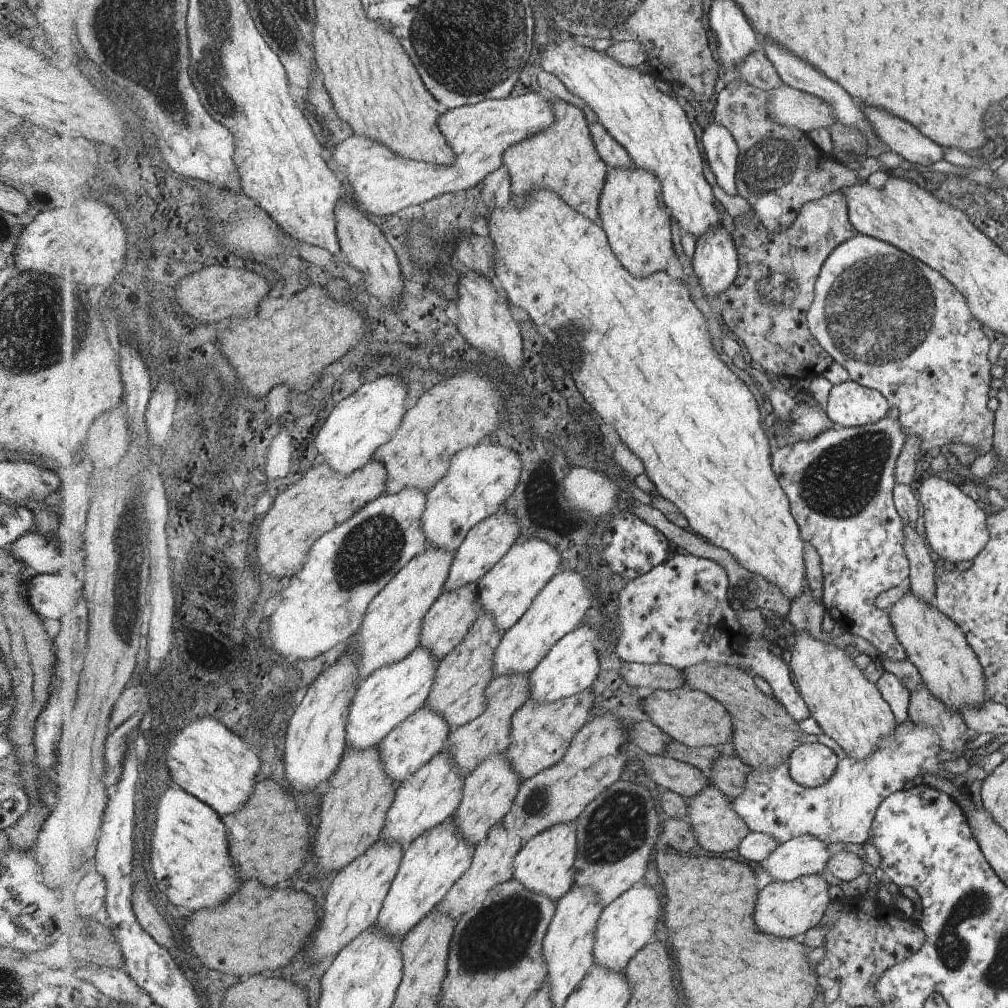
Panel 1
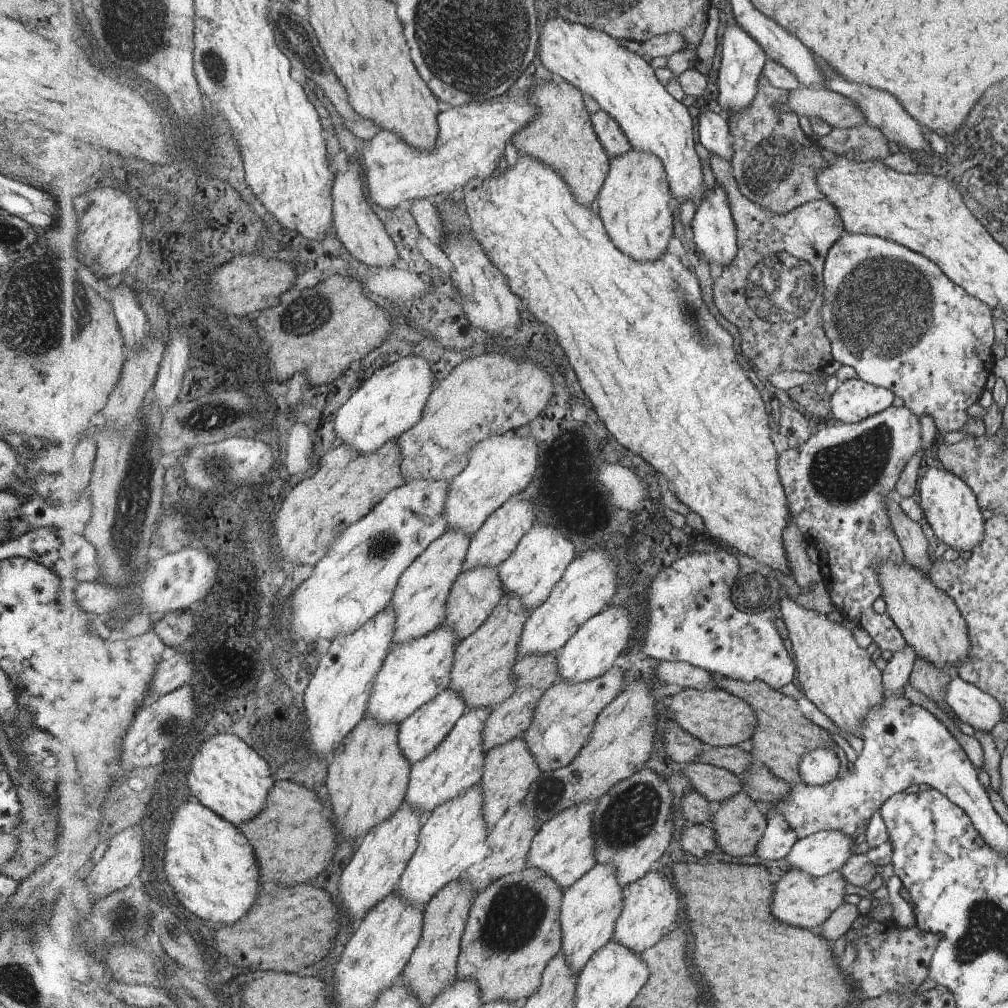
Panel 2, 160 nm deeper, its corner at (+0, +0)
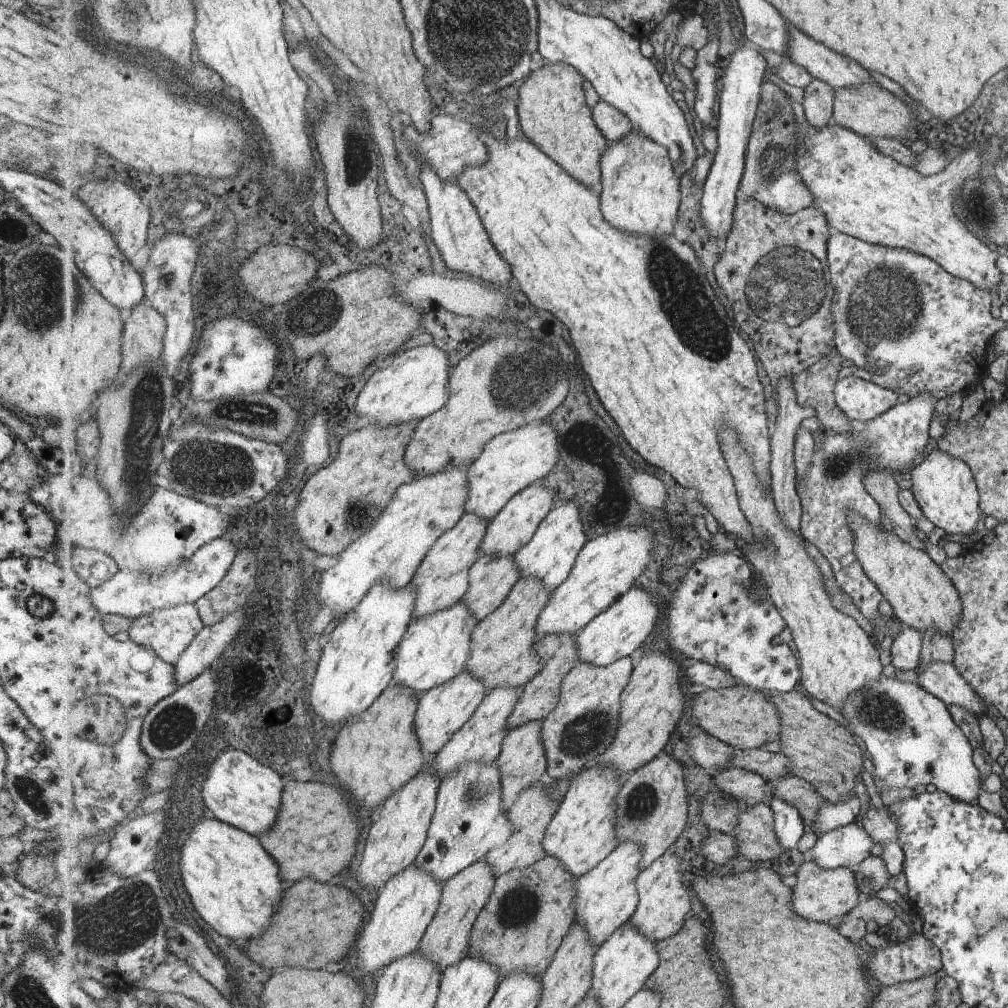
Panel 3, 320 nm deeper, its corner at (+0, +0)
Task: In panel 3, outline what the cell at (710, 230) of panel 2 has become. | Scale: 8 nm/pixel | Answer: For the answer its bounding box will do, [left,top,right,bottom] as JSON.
[701,46,767,237]

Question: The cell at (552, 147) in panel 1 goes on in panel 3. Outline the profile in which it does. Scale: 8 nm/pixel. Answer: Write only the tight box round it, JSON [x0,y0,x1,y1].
[518,62,609,187]

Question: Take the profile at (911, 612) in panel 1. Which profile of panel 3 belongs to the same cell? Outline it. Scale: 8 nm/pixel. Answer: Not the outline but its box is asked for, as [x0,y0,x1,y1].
[850,512,961,637]

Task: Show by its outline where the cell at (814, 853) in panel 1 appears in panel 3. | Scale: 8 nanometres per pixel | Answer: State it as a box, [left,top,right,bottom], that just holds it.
[806,821,875,872]

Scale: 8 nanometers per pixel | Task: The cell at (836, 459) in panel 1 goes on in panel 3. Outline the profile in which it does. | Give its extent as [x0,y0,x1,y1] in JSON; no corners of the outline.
[797,393,937,639]

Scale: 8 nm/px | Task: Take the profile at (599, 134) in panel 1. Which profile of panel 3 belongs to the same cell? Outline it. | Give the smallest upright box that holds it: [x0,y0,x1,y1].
[592,98,634,143]

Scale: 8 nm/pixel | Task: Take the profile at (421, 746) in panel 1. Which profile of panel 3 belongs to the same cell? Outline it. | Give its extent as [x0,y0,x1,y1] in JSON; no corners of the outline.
[415,670,488,763]

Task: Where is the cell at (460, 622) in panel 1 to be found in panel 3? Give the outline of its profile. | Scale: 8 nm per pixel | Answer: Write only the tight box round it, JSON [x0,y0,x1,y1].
[463,554,521,622]

